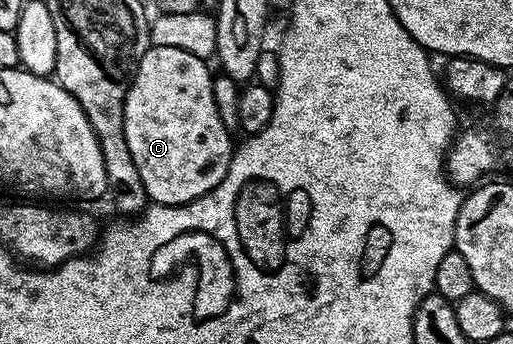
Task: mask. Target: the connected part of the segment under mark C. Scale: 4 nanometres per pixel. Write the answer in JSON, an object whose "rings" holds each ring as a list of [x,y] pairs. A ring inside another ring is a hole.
{"rings":[[[171,47],[147,48],[146,53],[141,57],[141,61],[135,67],[135,73],[131,77],[131,87],[127,90],[125,97],[125,141],[129,141],[129,153],[133,153],[133,162],[137,165],[137,173],[141,173],[141,181],[147,190],[147,198],[151,203],[164,203],[170,207],[177,207],[180,203],[188,203],[213,189],[225,177],[225,173],[231,164],[231,152],[233,142],[231,143],[232,132],[221,121],[217,113],[217,105],[213,101],[213,71],[207,68],[208,64],[204,60],[194,56],[193,53],[186,52],[185,49]]]}

